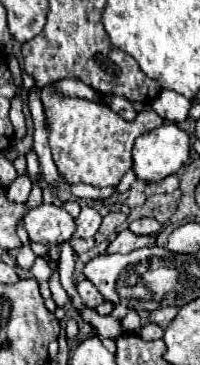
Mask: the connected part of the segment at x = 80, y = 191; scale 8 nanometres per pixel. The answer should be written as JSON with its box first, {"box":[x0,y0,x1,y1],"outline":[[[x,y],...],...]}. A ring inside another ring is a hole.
{"box":[71,184,115,200],"outline":[[[75,184],[71,186],[71,192],[77,198],[85,198],[85,200],[105,200],[115,192],[115,188],[95,188],[89,184]]]}

